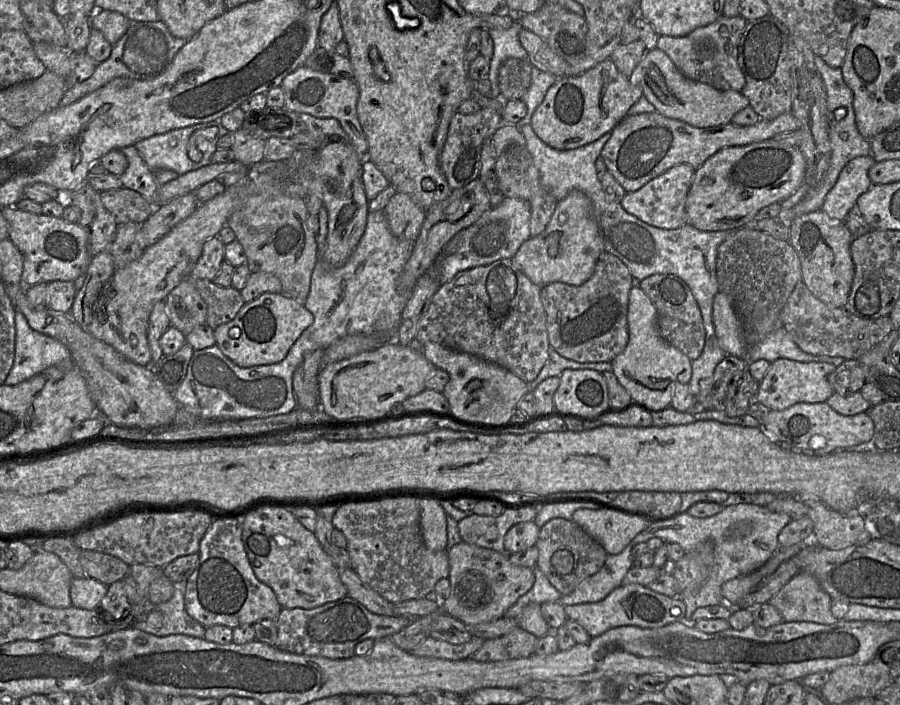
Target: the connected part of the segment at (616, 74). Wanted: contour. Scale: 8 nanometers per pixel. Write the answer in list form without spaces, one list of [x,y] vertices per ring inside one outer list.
[[[608,58],[578,76],[558,79],[533,112],[530,125],[548,146],[557,150],[575,149],[611,132],[642,95],[642,88],[632,85]]]

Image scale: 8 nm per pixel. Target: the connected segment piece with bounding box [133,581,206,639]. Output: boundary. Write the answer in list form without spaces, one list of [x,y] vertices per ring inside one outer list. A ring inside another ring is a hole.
[[[186,581],[174,583],[174,594],[170,600],[159,605],[149,605],[150,611],[159,611],[163,614],[163,625],[154,628],[146,619],[136,620],[134,626],[144,632],[158,637],[174,634],[184,634],[204,639],[206,628],[192,616],[185,608]]]

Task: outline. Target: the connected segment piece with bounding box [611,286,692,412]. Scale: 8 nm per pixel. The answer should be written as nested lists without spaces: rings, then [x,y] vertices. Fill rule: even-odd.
[[[633,286],[629,293],[627,313],[629,341],[625,350],[612,361],[612,371],[632,400],[645,404],[648,411],[661,411],[670,406],[677,385],[688,384],[692,361],[665,341],[658,328],[658,314],[645,292]]]

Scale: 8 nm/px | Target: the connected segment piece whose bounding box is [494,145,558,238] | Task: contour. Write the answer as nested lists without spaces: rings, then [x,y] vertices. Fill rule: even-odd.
[[[512,145],[507,148],[495,163],[495,174],[498,186],[505,197],[521,198],[530,204],[530,238],[540,235],[549,223],[558,201],[542,185],[540,173],[526,146]]]

